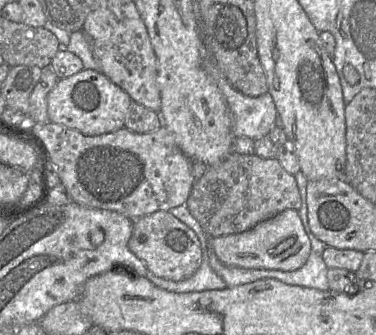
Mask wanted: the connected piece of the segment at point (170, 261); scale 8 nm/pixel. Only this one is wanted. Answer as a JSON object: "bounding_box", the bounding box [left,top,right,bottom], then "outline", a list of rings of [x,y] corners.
{"bounding_box":[129,211,202,281],"outline":[[[156,211],[133,220],[129,249],[146,265],[149,272],[171,281],[191,277],[202,263],[201,244],[196,234],[169,211]]]}

